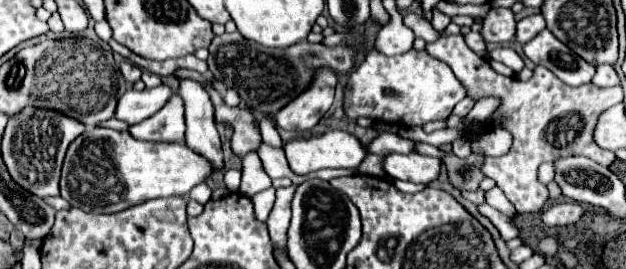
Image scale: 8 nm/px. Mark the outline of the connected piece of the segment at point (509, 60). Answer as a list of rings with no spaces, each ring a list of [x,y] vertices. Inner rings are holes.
[[[497,47],[497,49],[493,49],[493,51],[491,51],[491,59],[501,61],[501,63],[507,65],[509,69],[513,69],[513,73],[519,73],[519,71],[525,67],[523,59],[521,59],[521,57],[517,55],[517,51],[511,49],[511,47]]]

